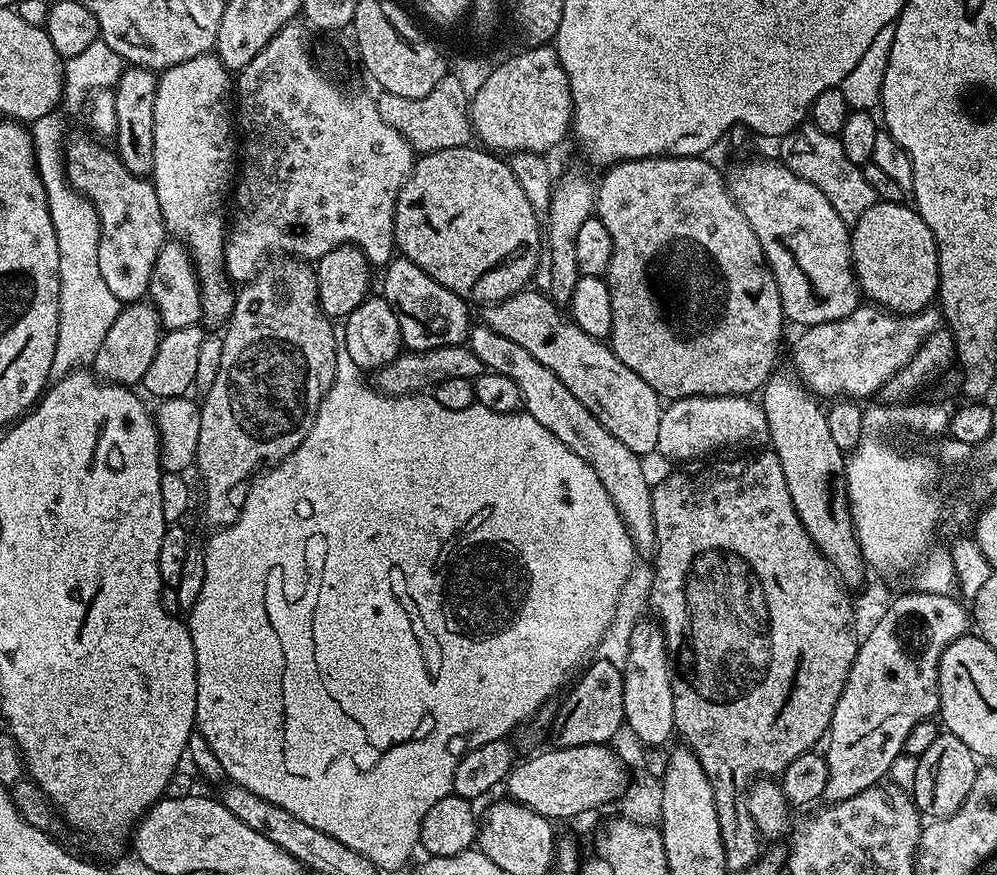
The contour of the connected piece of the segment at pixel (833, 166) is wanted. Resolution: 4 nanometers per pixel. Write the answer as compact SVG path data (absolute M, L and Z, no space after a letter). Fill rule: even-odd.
M801 126L779 137L778 144L778 156L782 163L794 174L798 174L798 178L806 178L806 182L818 186L818 190L826 194L830 206L838 210L838 218L842 218L849 226L862 218L862 214L866 214L872 204L877 203L877 194L870 182L866 182L863 167L846 158L846 150L842 150L839 136L822 134L822 130L811 126Z

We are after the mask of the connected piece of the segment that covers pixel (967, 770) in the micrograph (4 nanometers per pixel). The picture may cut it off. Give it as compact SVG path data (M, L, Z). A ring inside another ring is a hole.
M939 733L926 753L917 757L910 794L921 815L940 819L956 813L965 801L978 771L978 760L969 747L956 735Z

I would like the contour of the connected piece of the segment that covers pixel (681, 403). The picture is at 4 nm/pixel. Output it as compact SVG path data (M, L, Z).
M691 396L671 401L661 411L656 452L668 460L696 460L731 444L760 440L768 436L763 407L747 396Z

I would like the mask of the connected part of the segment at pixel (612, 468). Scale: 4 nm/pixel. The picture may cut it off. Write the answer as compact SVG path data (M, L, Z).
M483 322L477 323L469 331L466 341L467 347L485 366L485 369L498 374L506 374L514 386L518 386L518 394L523 411L534 418L534 422L543 431L552 433L553 437L561 440L582 462L590 462L602 482L606 486L606 492L614 502L622 522L628 528L632 543L641 557L651 557L656 550L656 531L654 530L654 510L652 509L653 485L648 484L648 476L644 473L641 457L635 456L630 446L622 446L566 386L554 374L554 370L546 370L538 358L534 358L518 342L510 342L510 338L502 338L502 334L494 334Z

